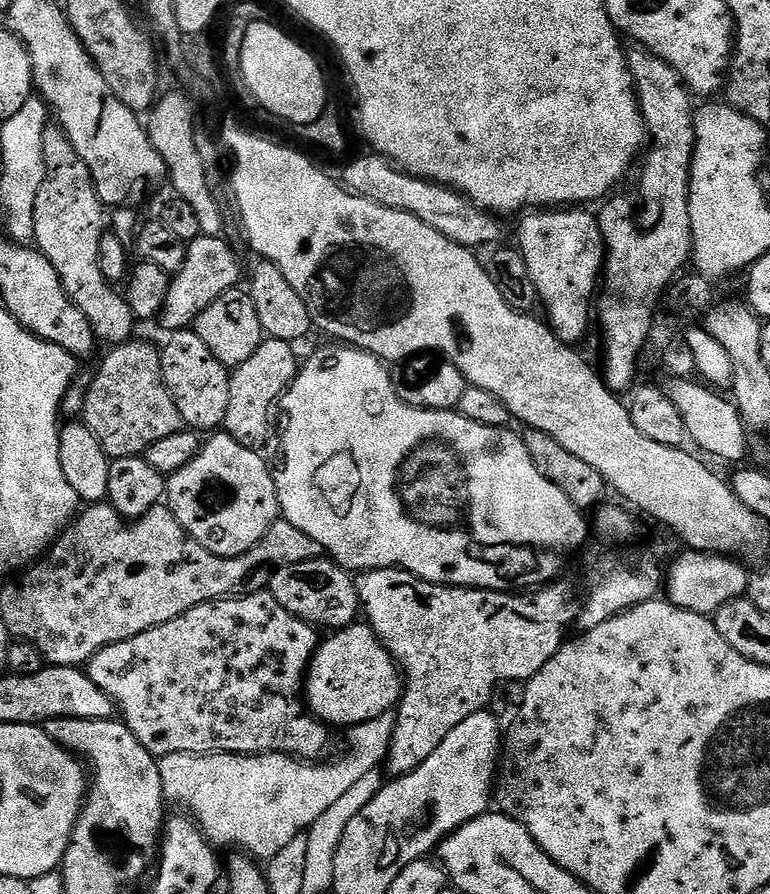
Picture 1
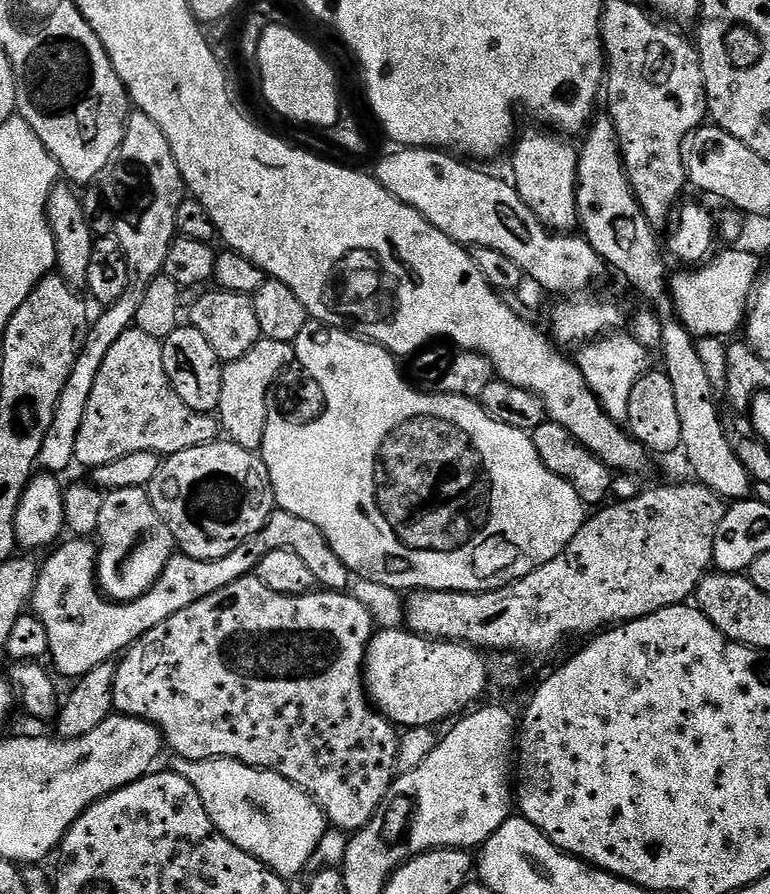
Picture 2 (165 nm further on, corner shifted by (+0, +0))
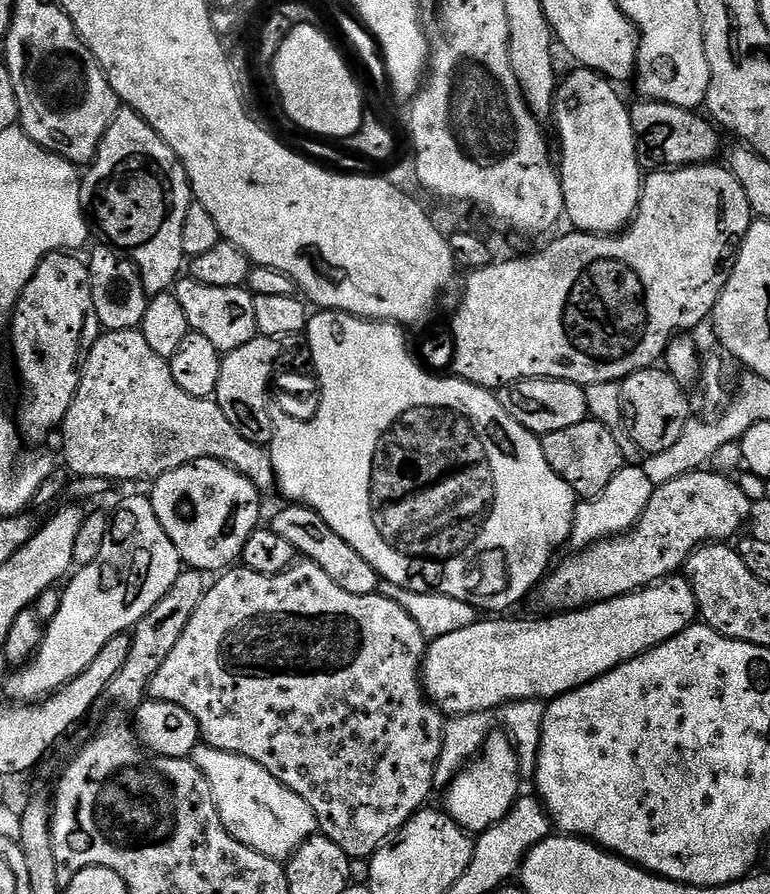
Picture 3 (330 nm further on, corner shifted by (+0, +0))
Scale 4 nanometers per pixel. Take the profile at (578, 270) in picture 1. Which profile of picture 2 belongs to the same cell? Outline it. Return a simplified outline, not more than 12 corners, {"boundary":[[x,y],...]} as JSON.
{"boundary":[[552,130],[515,141],[516,193],[550,230],[577,227],[578,148]]}

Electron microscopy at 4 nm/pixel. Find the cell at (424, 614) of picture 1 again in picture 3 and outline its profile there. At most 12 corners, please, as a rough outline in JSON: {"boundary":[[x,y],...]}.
{"boundary":[[697,470],[659,485],[629,532],[545,575],[548,610],[586,608],[677,575],[754,501]]}

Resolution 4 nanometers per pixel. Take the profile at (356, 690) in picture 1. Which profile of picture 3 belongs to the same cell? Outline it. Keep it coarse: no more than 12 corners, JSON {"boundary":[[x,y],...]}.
{"boundary":[[683,575],[427,645],[449,717],[551,702],[697,623]]}

